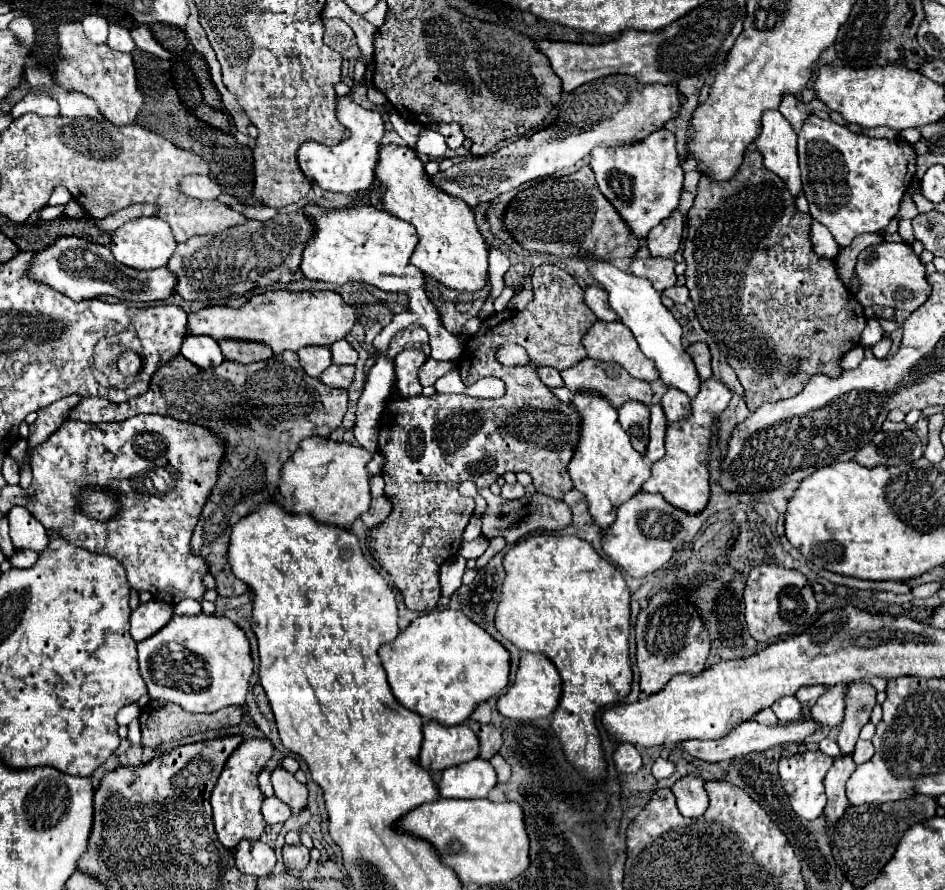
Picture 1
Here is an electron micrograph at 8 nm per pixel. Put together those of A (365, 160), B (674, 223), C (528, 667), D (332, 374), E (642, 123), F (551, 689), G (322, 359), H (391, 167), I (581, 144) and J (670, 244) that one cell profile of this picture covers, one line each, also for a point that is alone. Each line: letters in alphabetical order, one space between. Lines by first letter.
A
B J
C F
D
E I
G
H

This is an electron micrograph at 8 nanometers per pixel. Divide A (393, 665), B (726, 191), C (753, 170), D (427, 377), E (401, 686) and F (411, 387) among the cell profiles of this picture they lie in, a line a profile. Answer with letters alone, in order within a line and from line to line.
A E
B C
D
F

